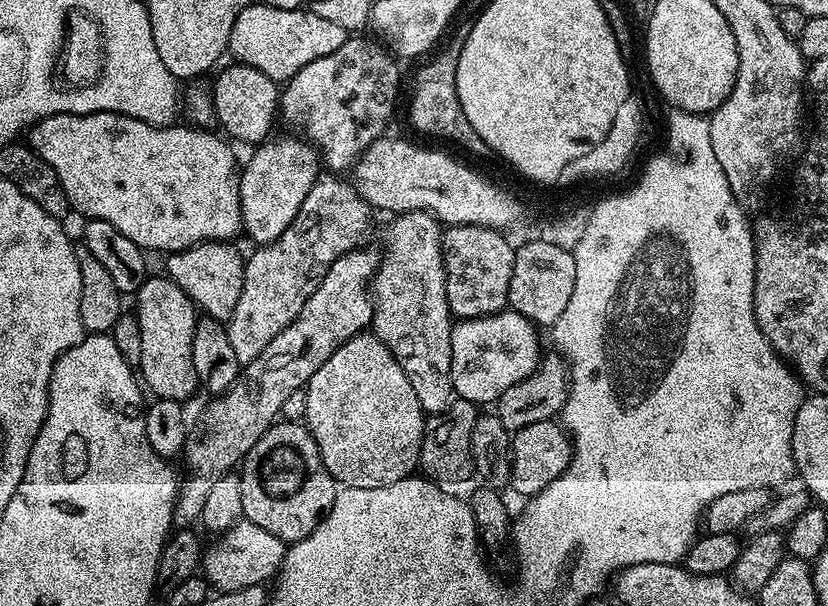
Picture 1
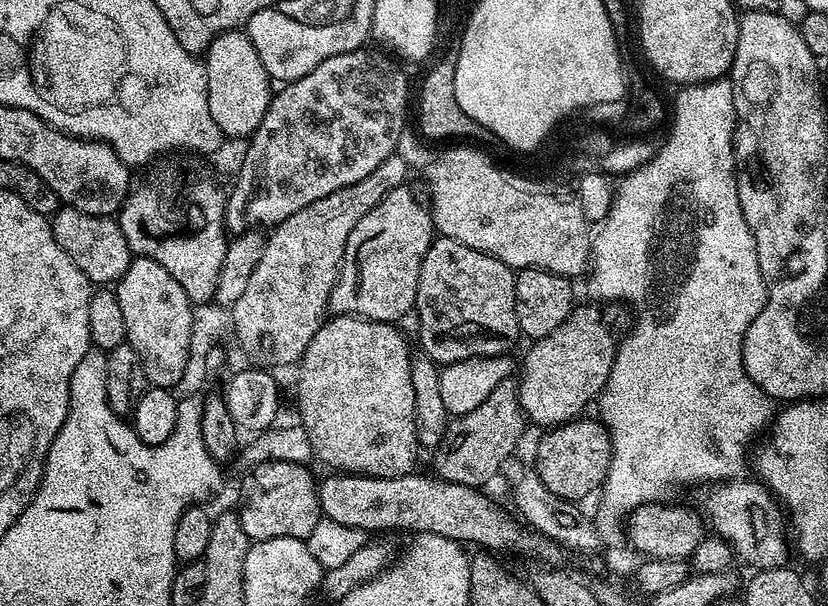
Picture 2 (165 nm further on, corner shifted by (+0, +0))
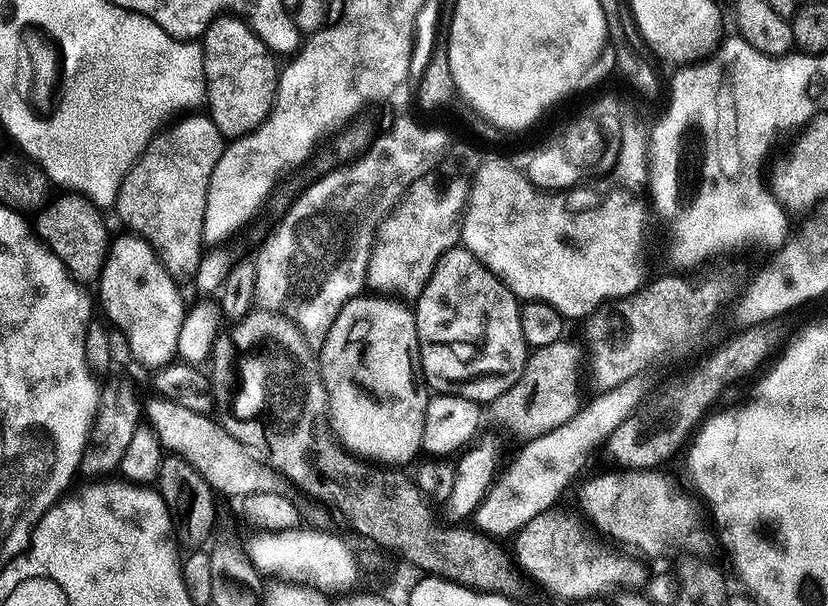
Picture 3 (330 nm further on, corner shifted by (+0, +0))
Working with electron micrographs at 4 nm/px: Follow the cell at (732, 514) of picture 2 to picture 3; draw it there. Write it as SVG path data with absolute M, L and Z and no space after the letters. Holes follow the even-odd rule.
M625 468L604 472L601 476L592 476L580 488L580 508L596 523L600 532L637 548L637 553L648 556L660 556L671 548L681 548L684 554L704 554L712 544L712 536L704 529L704 520L696 509L696 504L671 480L663 476L660 470L651 468Z

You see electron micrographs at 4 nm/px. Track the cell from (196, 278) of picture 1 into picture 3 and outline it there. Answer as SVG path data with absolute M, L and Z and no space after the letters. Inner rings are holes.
M188 114L156 133L146 150L134 162L134 166L124 175L122 186L118 190L118 198L114 212L120 215L129 233L141 236L158 254L162 266L177 281L195 277L200 259L205 254L204 219L206 218L206 190L210 174L214 174L214 166L218 158L222 158L226 147L226 137L218 130L218 126L207 114Z

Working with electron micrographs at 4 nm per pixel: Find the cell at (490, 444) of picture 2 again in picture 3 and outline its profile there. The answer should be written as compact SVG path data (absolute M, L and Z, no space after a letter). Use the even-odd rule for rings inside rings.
M568 338L531 349L520 377L511 381L497 400L491 401L490 408L497 426L517 436L520 442L527 442L567 422L574 413L572 407L568 407L580 392L580 378L576 374L579 364L582 364L581 349L579 352Z

